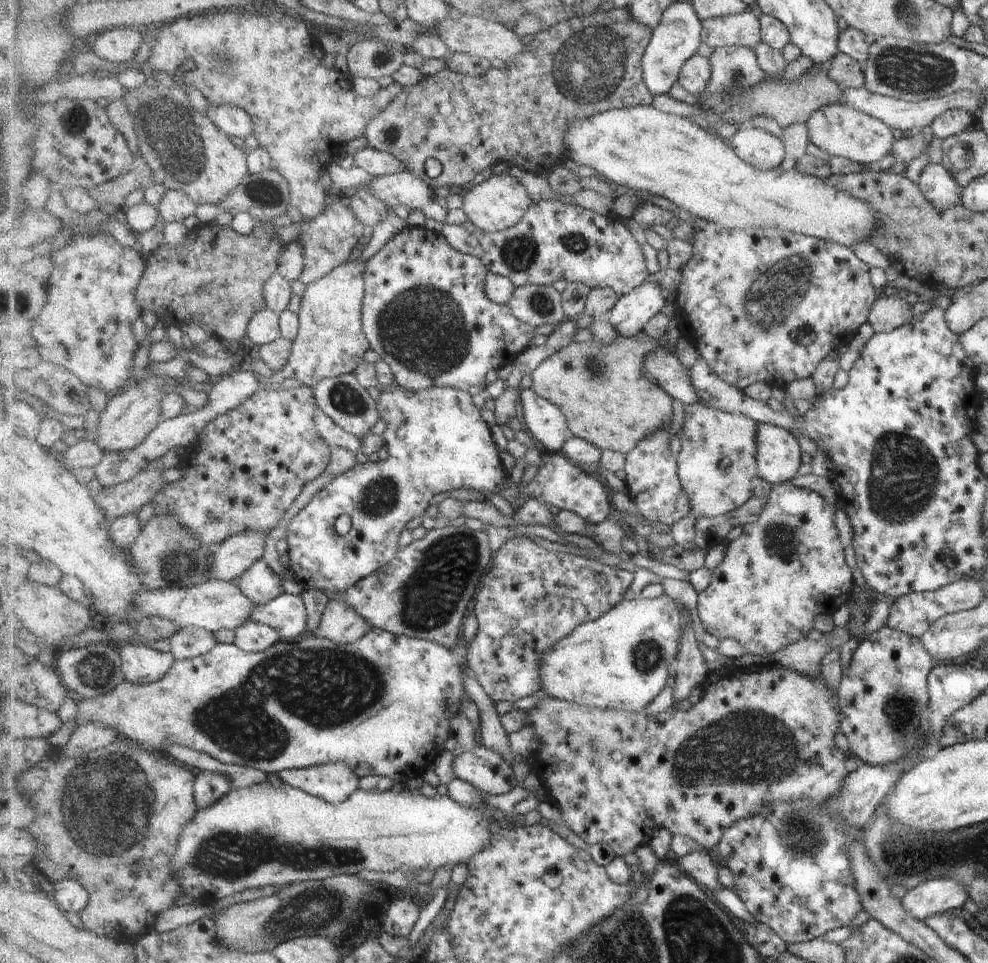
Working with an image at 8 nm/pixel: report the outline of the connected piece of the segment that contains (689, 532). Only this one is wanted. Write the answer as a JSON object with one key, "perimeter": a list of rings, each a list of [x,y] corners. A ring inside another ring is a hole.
{"perimeter":[[[697,402],[684,406],[683,415],[678,475],[691,508],[687,518],[671,526],[671,535],[683,550],[695,550],[698,547],[695,524],[700,518],[733,512],[753,497],[767,500],[774,484],[763,480],[758,473],[757,423],[754,420]]]}

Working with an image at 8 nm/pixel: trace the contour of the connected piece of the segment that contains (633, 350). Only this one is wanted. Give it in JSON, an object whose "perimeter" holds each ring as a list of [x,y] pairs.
{"perimeter":[[[617,334],[617,339],[610,346],[603,346],[593,340],[571,343],[567,348],[545,359],[532,372],[531,389],[548,401],[553,401],[565,413],[570,431],[575,437],[589,441],[601,450],[609,449],[626,455],[638,446],[640,440],[662,429],[673,418],[674,398],[655,381],[649,382],[644,375],[644,360],[657,346],[655,339],[643,338],[644,335],[623,337]]]}

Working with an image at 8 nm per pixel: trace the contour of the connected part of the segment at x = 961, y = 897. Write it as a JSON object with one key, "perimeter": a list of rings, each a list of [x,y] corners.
{"perimeter":[[[935,879],[905,891],[899,901],[916,921],[924,921],[927,917],[961,908],[969,900],[966,892],[967,889],[954,881]]]}

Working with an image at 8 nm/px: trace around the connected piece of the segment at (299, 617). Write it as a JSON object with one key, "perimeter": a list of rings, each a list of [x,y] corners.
{"perimeter":[[[283,593],[266,605],[257,605],[251,621],[269,625],[283,640],[299,640],[308,630],[308,612],[301,594]]]}

